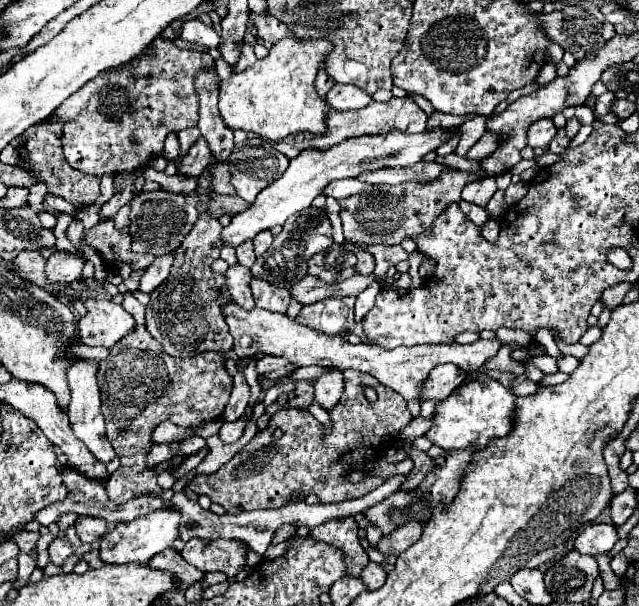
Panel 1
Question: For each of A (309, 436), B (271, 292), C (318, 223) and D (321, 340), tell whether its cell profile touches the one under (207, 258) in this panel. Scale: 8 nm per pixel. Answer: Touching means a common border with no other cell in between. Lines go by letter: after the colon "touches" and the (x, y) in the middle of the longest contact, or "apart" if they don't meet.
A: apart
B: apart
C: apart
D: touches (227, 325)

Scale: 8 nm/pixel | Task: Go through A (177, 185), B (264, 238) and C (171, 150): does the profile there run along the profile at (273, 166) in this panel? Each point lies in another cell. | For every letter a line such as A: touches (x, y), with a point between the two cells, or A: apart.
A: apart
B: apart
C: apart

